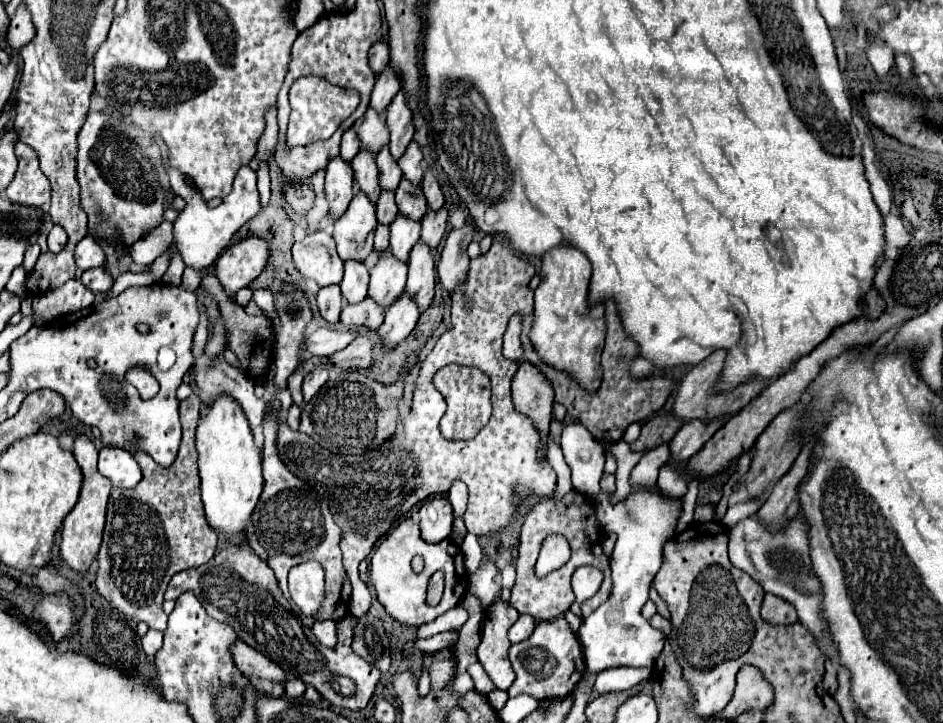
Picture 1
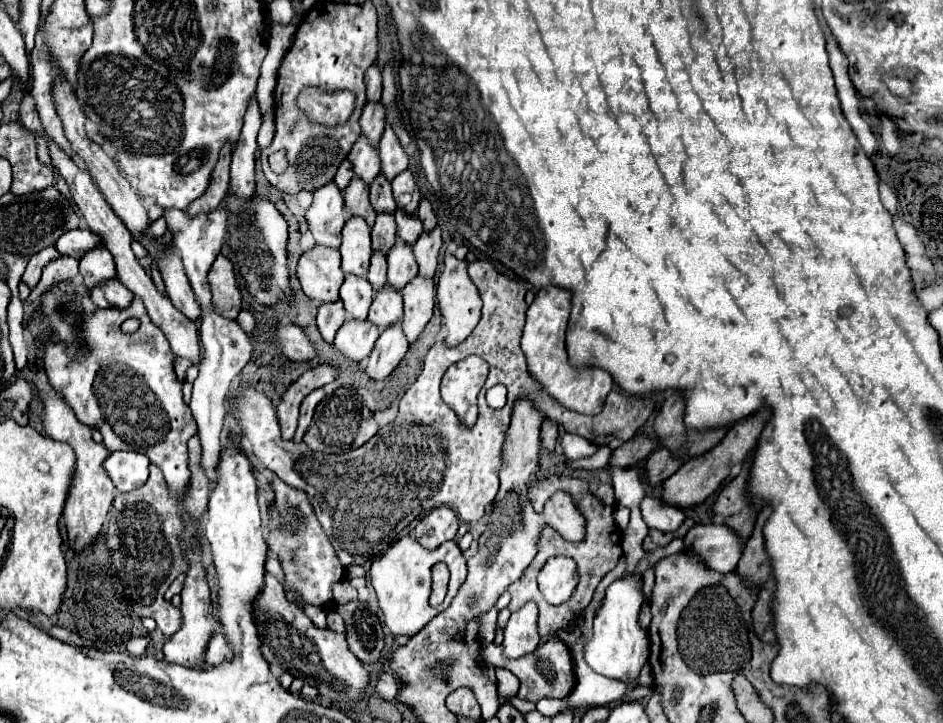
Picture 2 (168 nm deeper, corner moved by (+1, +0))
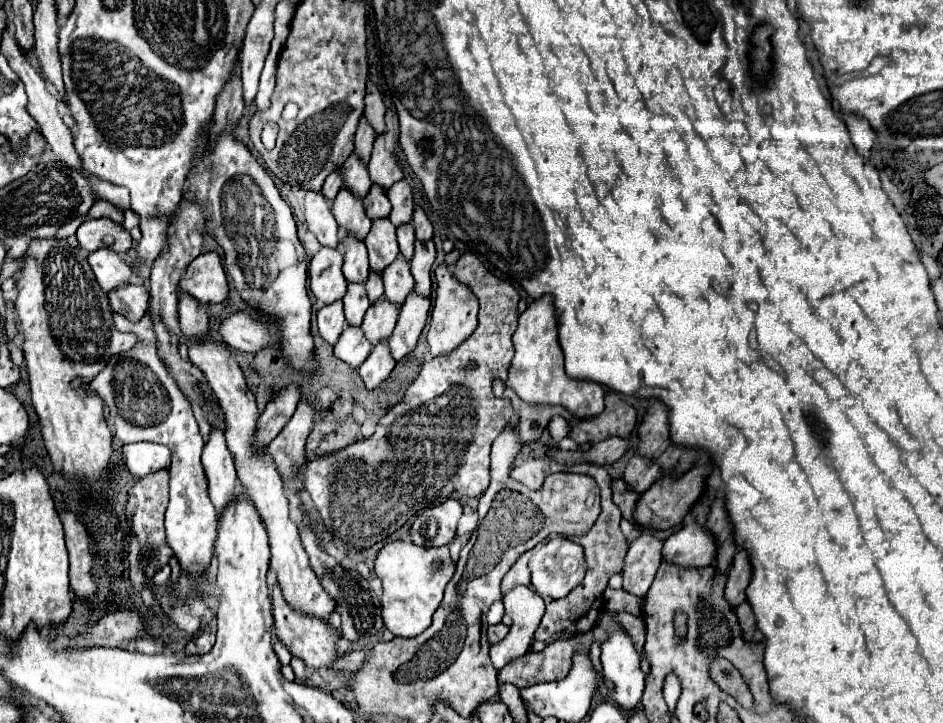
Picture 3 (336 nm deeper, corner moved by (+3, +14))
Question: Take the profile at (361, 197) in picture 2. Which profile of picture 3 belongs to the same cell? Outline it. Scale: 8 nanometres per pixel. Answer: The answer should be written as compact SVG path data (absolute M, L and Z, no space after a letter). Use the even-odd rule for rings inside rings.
M343 186L333 202L333 216L341 228L341 234L355 234L363 240L371 228L371 218L367 216L363 202L347 186Z

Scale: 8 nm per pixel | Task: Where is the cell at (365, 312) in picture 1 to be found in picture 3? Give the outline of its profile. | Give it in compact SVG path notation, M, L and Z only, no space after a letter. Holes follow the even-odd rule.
M347 326L335 344L335 356L347 362L351 368L359 368L369 356L371 348L373 346L369 344L365 332L359 326Z

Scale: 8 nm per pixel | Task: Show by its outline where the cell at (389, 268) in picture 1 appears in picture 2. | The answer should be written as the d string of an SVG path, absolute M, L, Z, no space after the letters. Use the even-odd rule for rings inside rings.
M383 286L379 292L375 292L367 320L373 322L383 332L401 318L403 318L401 294L395 292L391 286Z

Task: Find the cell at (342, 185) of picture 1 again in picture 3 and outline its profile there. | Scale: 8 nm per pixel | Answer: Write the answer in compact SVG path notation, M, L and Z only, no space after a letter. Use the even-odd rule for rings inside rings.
M307 190L307 194L305 194L305 222L307 222L307 228L317 236L321 246L337 248L339 224L331 212L331 202L325 200L323 192Z

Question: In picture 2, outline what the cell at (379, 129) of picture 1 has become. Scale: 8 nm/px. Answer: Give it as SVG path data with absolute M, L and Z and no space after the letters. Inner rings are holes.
M361 136L361 138L355 142L355 146L353 146L353 150L351 150L351 154L349 154L347 158L349 158L351 166L353 166L355 178L363 180L367 186L377 178L379 166L381 166L381 162L379 162L379 152L369 146L369 142L367 142L365 136Z

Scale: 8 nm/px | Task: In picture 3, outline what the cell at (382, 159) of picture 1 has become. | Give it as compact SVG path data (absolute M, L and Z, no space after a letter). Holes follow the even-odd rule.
M373 184L369 194L363 198L363 206L365 206L365 212L369 214L371 220L389 216L389 212L391 212L391 204L389 204L387 192L383 192L383 188L377 186L377 184Z

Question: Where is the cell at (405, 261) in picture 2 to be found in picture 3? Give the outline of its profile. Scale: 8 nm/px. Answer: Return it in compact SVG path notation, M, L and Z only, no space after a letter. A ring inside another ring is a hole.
M397 256L393 264L389 264L383 270L383 282L385 282L385 298L391 302L403 304L405 296L413 290L415 280L411 276L409 260L403 256Z

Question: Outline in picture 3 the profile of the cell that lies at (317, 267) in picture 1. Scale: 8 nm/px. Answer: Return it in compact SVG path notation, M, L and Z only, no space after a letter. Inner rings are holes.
M323 246L309 262L311 292L323 304L341 300L347 292L347 280L341 272L343 256L337 248Z

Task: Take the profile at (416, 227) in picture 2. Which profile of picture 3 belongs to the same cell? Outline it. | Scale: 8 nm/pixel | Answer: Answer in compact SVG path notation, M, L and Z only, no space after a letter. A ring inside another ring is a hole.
M411 222L407 224L399 224L397 228L397 240L399 240L399 252L411 260L413 256L413 242L415 242L415 228Z

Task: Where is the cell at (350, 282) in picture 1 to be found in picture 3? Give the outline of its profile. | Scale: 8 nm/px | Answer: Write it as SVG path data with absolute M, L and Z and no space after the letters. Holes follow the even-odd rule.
M349 282L347 284L347 294L343 296L343 304L345 304L345 318L349 324L359 326L363 320L365 310L369 308L369 298L365 292L365 284L359 282Z

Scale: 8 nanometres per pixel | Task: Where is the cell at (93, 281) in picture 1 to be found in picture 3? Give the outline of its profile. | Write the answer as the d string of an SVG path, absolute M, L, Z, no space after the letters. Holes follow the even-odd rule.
M125 284L107 292L113 312L121 312L129 320L139 320L149 308L149 292L143 284Z

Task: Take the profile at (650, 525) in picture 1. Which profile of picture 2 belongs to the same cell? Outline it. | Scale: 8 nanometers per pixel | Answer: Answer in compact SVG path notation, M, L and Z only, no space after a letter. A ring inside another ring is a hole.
M631 574L629 578L615 580L607 588L605 600L603 600L599 612L595 614L593 638L585 642L587 664L597 674L625 682L629 688L637 686L641 668L649 660L649 638L647 638L647 632L637 624L637 616L639 616L644 601L645 596L641 594L641 584L639 584L639 580L635 580L635 574Z

